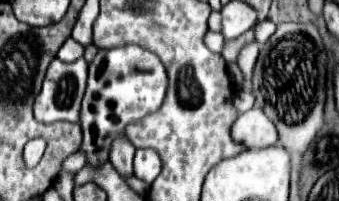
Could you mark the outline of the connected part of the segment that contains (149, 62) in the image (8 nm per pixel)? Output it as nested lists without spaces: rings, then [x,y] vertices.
[[[138,44],[116,48],[100,48],[90,62],[88,86],[80,110],[80,126],[84,140],[80,152],[86,154],[88,166],[104,166],[110,158],[110,148],[116,138],[126,136],[126,128],[144,116],[156,112],[166,96],[168,76],[162,60]]]

